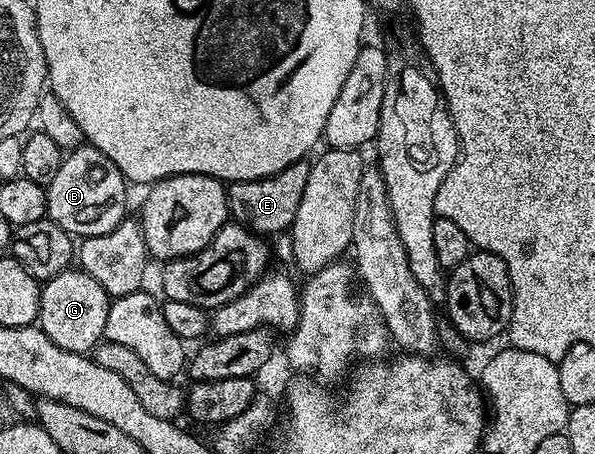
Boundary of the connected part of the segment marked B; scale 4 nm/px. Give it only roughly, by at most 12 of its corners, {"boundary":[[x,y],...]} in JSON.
{"boundary":[[78,146],[46,186],[47,217],[82,240],[128,217],[123,174]]}

